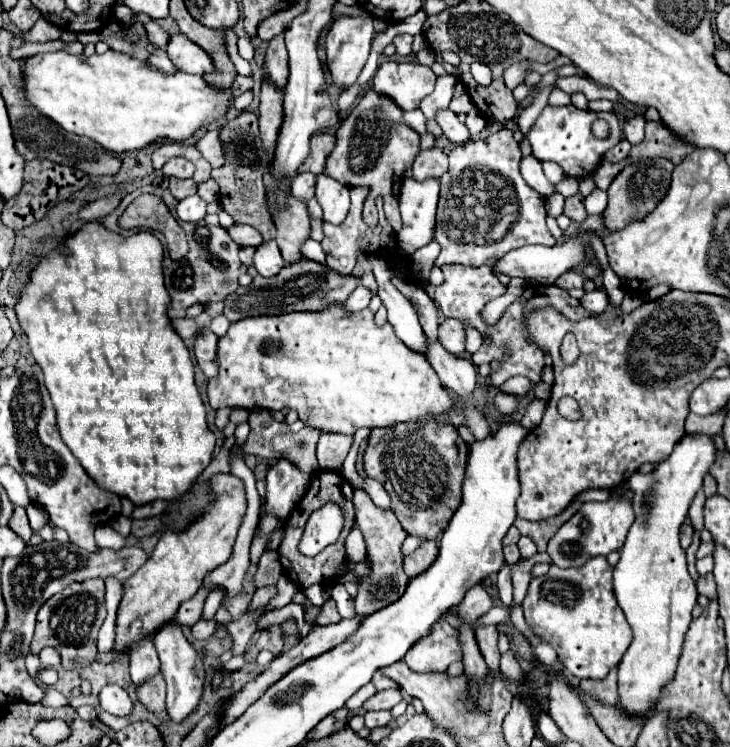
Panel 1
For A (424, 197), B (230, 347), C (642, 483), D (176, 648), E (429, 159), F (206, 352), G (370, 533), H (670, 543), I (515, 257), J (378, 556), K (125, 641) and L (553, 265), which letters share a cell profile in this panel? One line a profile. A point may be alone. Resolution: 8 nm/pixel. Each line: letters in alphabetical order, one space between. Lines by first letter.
A
B
C H
D
E
F
G J
I L
K

